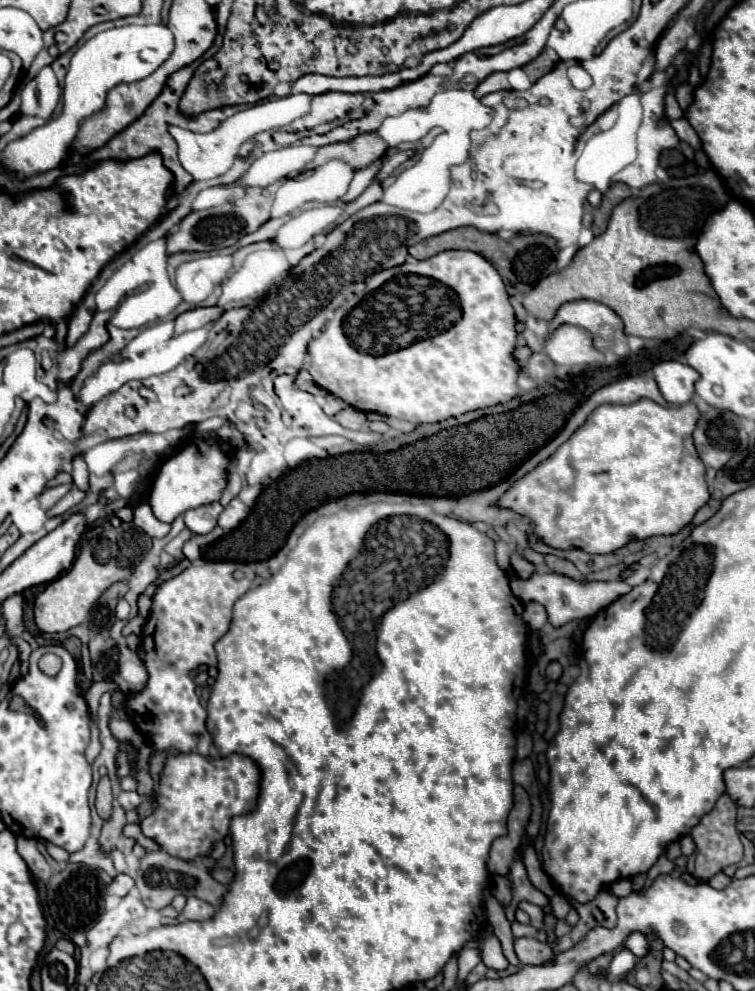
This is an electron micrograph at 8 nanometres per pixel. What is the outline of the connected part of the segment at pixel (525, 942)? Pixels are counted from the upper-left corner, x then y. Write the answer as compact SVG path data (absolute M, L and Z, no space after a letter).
M516 938L514 952L522 964L544 964L554 956L552 948L536 938Z

